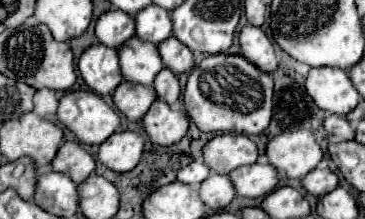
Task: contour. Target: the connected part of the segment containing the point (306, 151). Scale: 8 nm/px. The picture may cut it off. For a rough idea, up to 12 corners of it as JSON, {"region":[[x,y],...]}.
{"region":[[283,131],[265,155],[279,173],[303,179],[323,151],[311,131]]}

